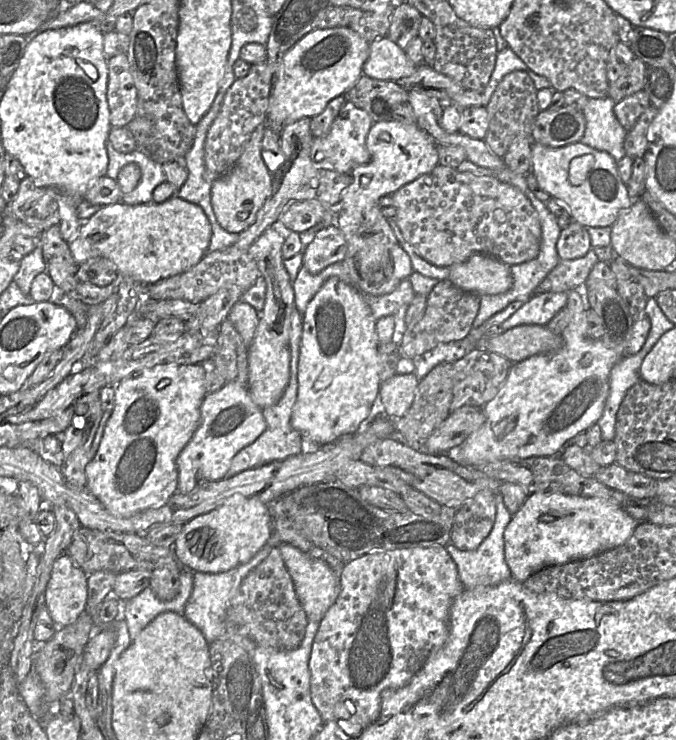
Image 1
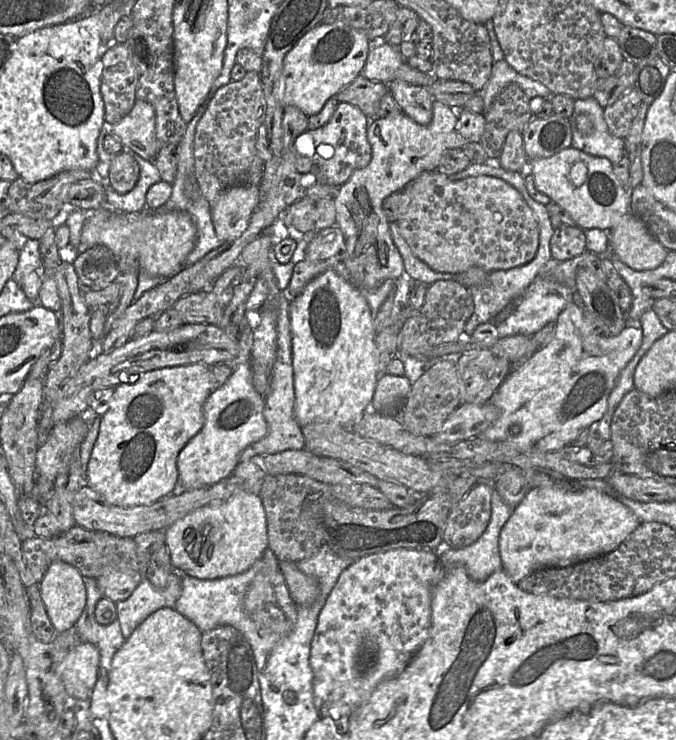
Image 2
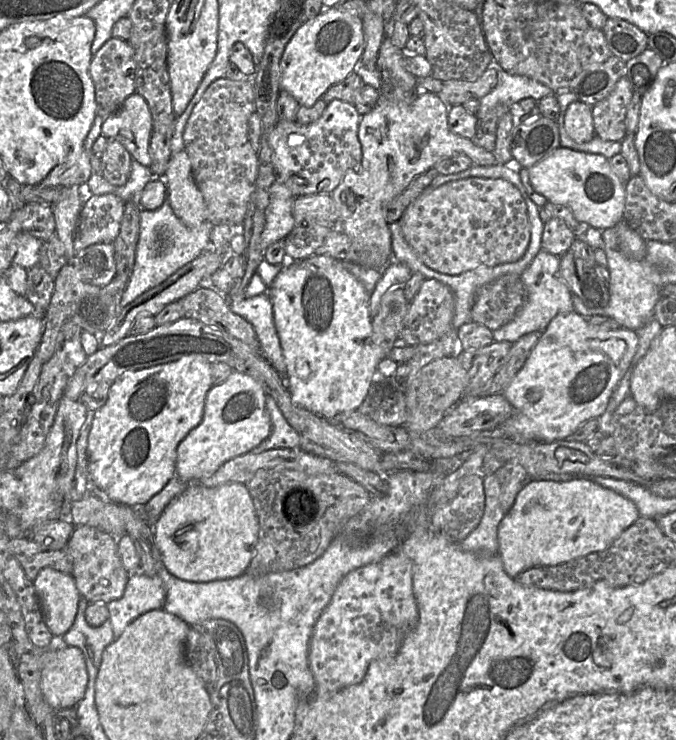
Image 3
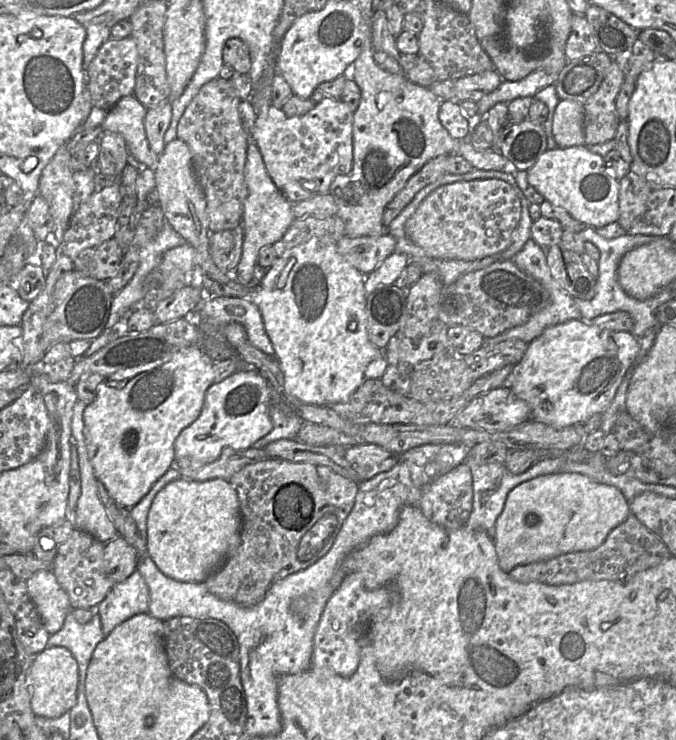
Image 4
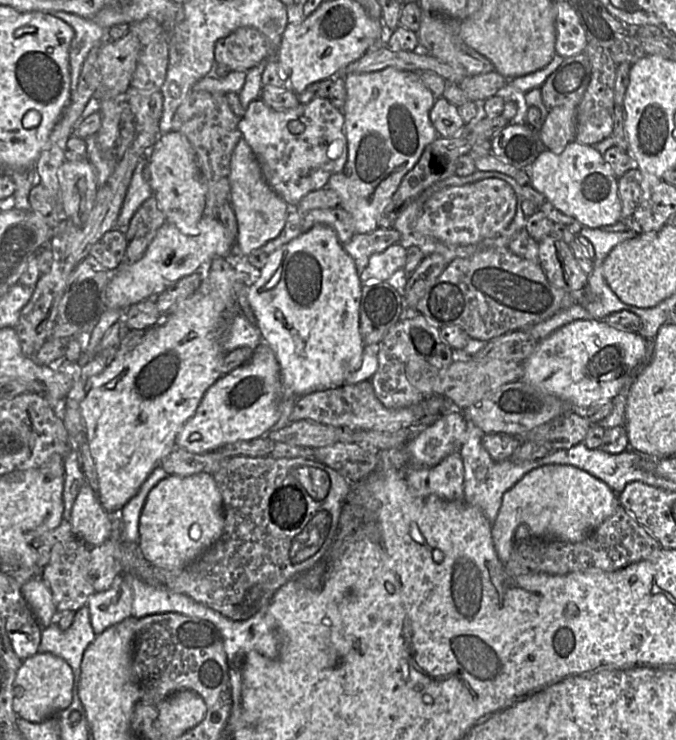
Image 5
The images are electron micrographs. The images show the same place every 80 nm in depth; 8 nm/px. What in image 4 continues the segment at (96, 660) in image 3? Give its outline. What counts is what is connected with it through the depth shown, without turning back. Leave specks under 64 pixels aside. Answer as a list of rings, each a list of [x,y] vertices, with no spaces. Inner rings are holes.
[[[72,612],[65,619],[62,628],[50,634],[47,647],[61,646],[68,649],[78,664],[79,681],[85,681],[87,668],[97,644],[106,635],[101,628],[100,617],[95,613],[86,623],[78,622]]]

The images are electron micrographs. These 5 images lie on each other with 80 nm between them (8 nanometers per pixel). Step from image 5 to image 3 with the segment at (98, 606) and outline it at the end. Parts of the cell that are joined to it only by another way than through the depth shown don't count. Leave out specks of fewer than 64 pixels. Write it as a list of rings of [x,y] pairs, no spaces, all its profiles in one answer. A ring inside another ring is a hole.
[[[143,571],[130,574],[123,596],[106,603],[115,638],[140,615],[162,609],[165,597],[164,585],[158,577],[150,577]]]

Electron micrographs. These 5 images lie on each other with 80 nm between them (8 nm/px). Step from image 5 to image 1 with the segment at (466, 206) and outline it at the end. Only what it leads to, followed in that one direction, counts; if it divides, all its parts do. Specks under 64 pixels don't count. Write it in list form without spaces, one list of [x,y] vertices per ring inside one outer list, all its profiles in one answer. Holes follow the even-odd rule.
[[[438,164],[431,172],[401,187],[392,198],[396,207],[395,221],[404,238],[433,265],[450,267],[466,261],[475,253],[482,253],[513,266],[534,259],[540,251],[542,232],[535,208],[518,188],[498,179],[459,172]]]

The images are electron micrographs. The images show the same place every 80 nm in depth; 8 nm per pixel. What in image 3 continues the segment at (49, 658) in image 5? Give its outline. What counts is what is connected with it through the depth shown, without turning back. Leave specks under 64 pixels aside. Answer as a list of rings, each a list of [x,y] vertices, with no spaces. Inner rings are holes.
[[[62,646],[46,664],[41,675],[41,691],[45,701],[56,711],[75,707],[83,699],[88,674],[82,651]]]

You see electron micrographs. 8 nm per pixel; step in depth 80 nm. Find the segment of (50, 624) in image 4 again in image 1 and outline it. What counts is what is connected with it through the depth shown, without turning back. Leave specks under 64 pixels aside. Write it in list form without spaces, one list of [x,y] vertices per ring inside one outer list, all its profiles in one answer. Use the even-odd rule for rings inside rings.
[[[64,554],[53,564],[45,590],[46,607],[59,628],[75,623],[85,612],[88,601],[88,574]]]

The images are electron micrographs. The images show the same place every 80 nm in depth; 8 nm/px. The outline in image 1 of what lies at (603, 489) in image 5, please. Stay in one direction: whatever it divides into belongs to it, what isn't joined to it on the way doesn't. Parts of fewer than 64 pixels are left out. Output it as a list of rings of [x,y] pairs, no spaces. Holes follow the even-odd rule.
[[[537,492],[529,494],[504,531],[504,556],[512,579],[525,582],[534,573],[550,566],[587,559],[623,545],[639,522],[622,508],[607,500],[572,496],[562,493]]]

